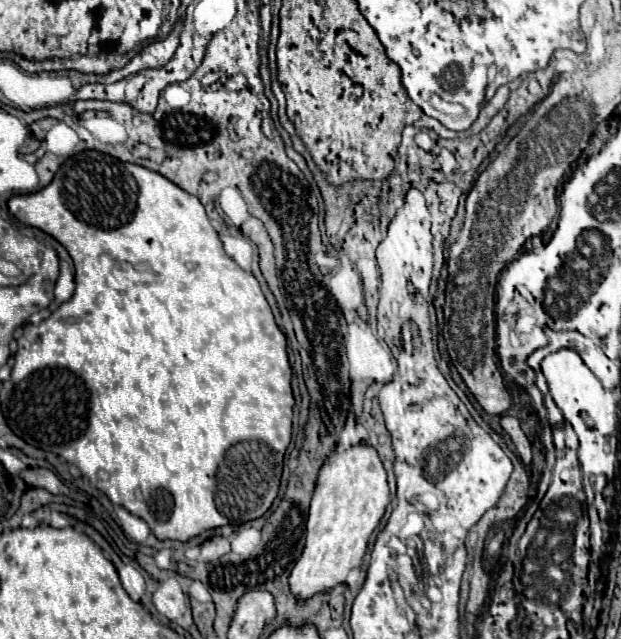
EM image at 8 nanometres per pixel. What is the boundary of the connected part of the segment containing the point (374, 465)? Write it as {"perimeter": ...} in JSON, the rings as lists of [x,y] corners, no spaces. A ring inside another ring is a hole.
{"perimeter":[[[370,443],[352,445],[342,453],[332,451],[318,471],[308,513],[306,547],[290,575],[290,587],[294,595],[306,599],[318,591],[326,591],[338,583],[344,583],[352,567],[362,565],[368,539],[378,527],[388,505],[390,491],[386,483],[386,471],[378,451]]]}

